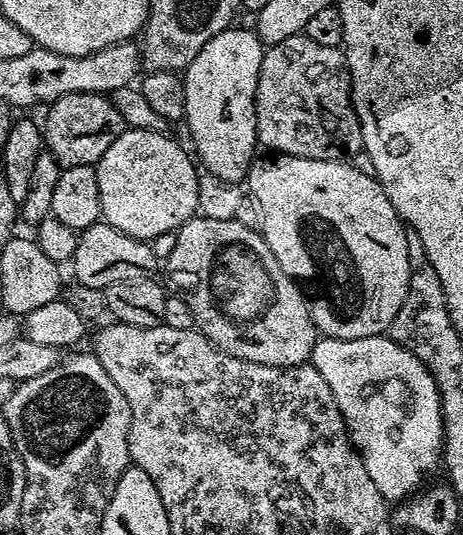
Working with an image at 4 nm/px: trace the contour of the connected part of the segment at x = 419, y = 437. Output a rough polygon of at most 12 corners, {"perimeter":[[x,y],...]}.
{"perimeter":[[382,334],[311,363],[386,502],[439,468],[439,390]]}

